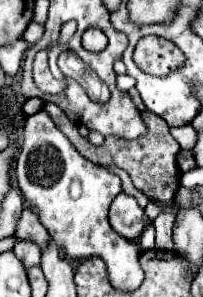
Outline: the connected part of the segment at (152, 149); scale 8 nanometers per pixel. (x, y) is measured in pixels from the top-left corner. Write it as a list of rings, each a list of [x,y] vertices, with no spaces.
[[[46,104],[44,110],[50,114],[54,124],[66,134],[66,138],[74,144],[74,148],[84,158],[88,158],[90,162],[100,164],[100,166],[116,166],[116,168],[126,170],[128,176],[132,178],[134,186],[140,192],[144,192],[152,202],[162,202],[164,204],[164,210],[152,222],[154,228],[156,228],[156,248],[172,250],[172,228],[174,228],[174,216],[176,214],[172,212],[170,204],[172,204],[174,194],[176,194],[176,190],[180,186],[180,170],[178,170],[178,164],[176,164],[176,154],[180,152],[180,146],[172,138],[168,124],[160,116],[152,114],[150,110],[144,110],[144,112],[140,112],[140,116],[142,116],[142,120],[146,124],[146,134],[144,136],[138,136],[134,140],[124,140],[124,138],[118,138],[118,136],[106,136],[102,146],[94,146],[94,144],[88,144],[88,140],[80,136],[78,126],[56,104]]]

